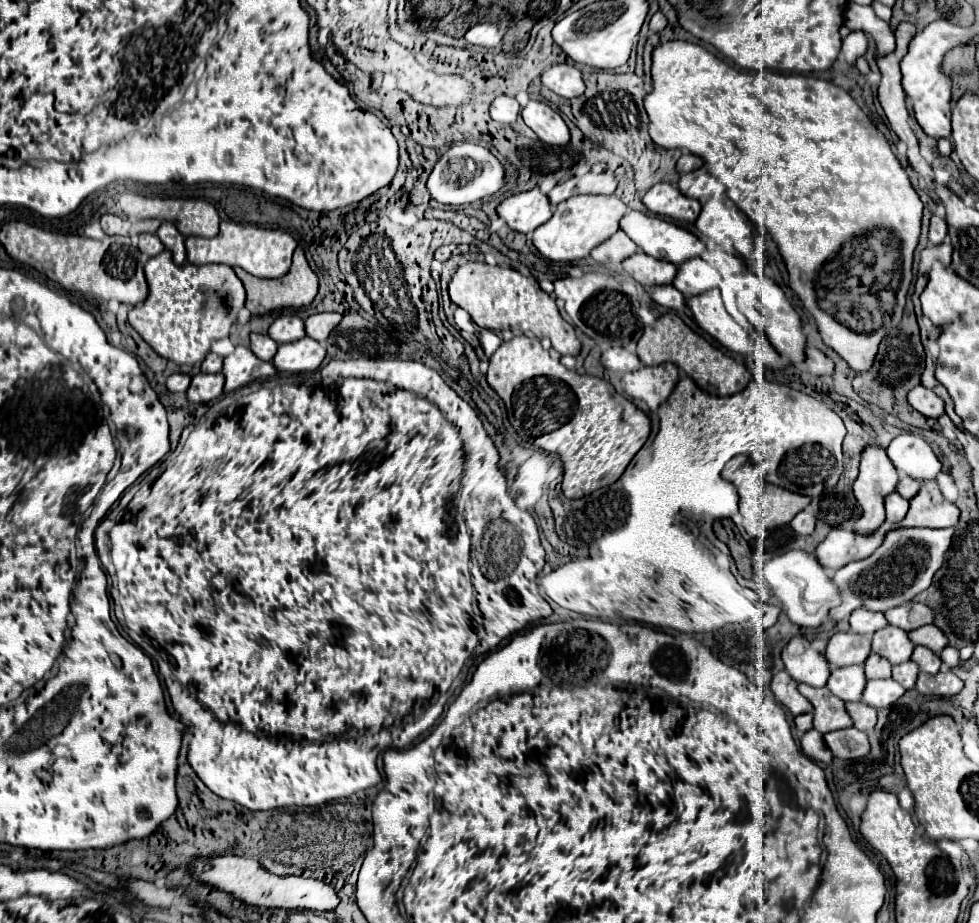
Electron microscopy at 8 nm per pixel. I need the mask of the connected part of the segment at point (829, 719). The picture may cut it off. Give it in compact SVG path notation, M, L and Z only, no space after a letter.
M800 684L798 690L814 706L814 728L818 732L826 734L830 730L840 730L840 728L854 726L850 714L844 708L844 702L840 698L836 698L830 692L828 686L814 688L814 686L808 686L808 684Z

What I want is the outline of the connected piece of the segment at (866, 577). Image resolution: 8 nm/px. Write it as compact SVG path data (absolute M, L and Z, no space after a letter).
M898 528L888 532L882 546L870 558L850 562L834 574L834 582L838 588L842 588L842 604L830 610L830 618L840 622L856 608L886 612L888 608L910 602L930 586L932 576L944 562L944 554L950 548L952 536L954 528Z

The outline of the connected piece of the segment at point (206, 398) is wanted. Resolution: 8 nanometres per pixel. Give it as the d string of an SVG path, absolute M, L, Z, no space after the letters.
M196 374L188 388L190 402L210 402L224 394L224 376L222 374Z

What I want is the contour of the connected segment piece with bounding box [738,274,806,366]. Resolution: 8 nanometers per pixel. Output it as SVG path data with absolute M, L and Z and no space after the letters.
M750 274L750 282L748 282L746 290L742 292L742 296L738 300L738 306L744 312L746 320L752 324L752 328L754 330L760 330L762 334L766 334L768 340L770 340L770 344L776 348L776 352L782 358L788 358L796 366L802 364L806 336L802 334L800 316L790 306L790 302L786 300L782 288L774 280L762 276L762 274Z

